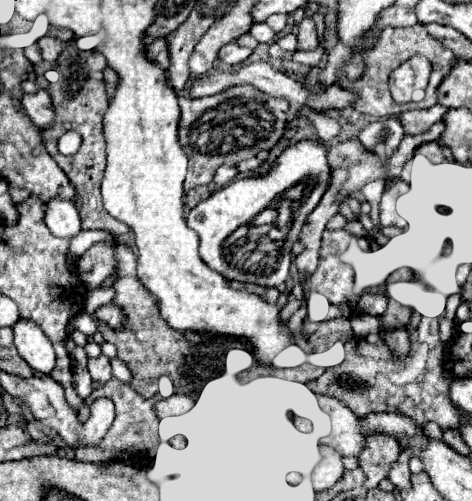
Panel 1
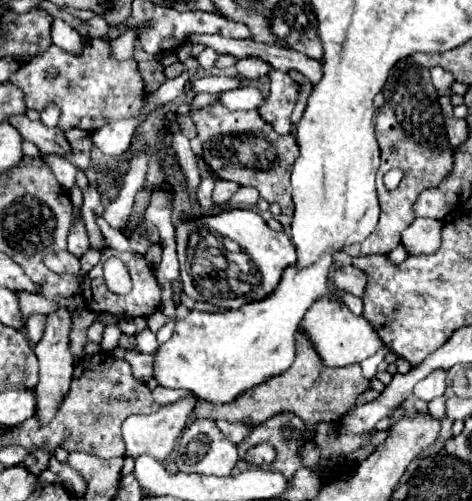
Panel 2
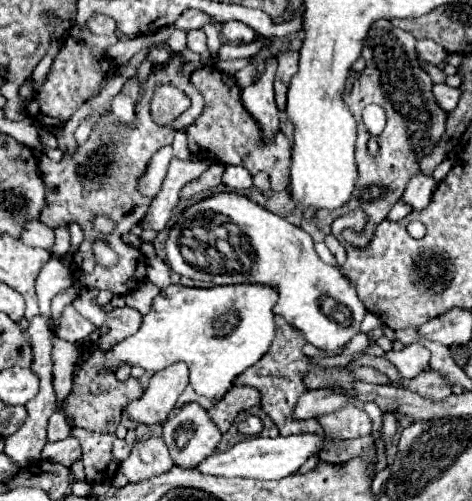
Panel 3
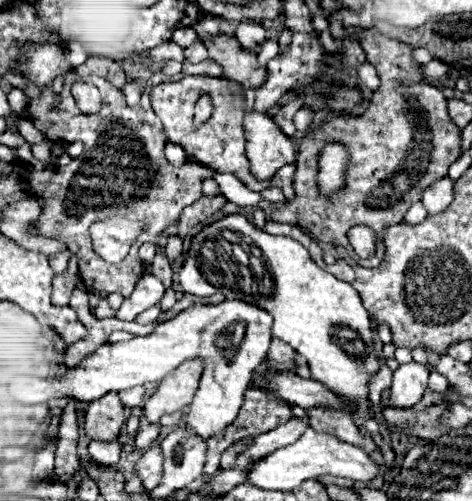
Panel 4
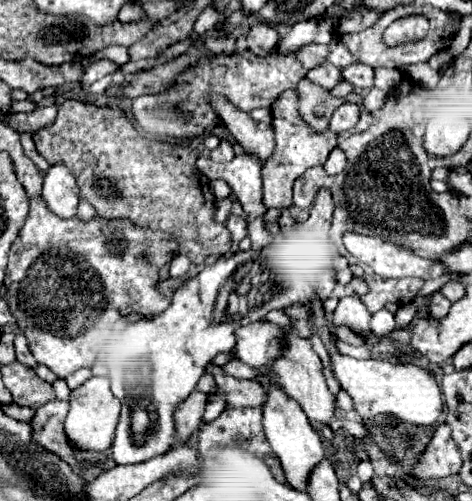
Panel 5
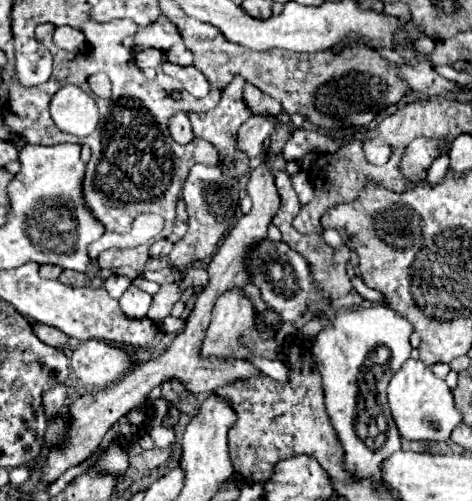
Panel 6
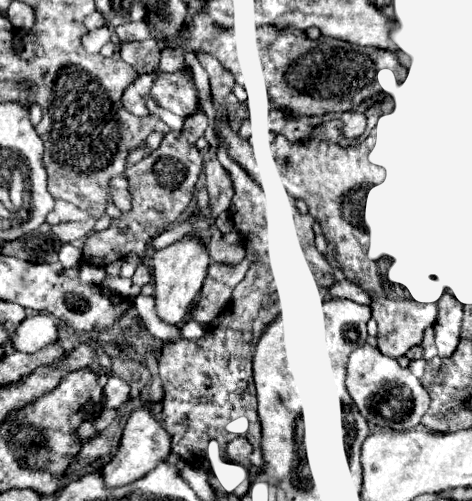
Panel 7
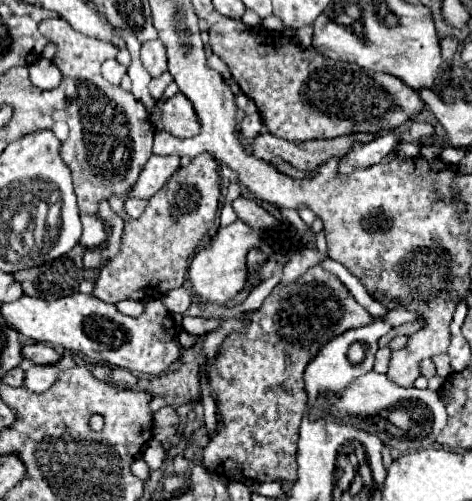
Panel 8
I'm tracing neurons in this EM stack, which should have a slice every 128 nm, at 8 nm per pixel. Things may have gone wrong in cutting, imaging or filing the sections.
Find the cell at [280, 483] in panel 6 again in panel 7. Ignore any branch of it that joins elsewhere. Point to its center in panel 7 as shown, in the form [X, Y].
[239, 451]

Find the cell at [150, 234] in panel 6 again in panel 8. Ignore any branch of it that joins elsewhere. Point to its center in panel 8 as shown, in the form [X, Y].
[94, 232]

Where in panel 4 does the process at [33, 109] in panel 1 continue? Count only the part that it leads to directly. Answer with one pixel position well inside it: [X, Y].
[461, 113]

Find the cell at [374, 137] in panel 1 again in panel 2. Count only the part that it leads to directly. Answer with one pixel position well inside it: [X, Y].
[82, 141]

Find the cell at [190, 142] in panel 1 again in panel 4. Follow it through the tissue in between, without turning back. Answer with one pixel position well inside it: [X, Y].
[220, 144]

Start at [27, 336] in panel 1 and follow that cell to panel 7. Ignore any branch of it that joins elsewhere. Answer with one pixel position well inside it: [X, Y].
[391, 397]

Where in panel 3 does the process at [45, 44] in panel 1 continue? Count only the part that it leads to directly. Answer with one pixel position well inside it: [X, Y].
[435, 54]

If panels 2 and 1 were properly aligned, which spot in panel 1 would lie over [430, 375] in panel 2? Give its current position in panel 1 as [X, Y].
[41, 347]

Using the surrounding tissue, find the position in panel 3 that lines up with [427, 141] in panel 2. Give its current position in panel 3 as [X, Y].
[410, 108]

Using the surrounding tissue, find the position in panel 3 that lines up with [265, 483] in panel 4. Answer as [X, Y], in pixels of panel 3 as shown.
[263, 471]

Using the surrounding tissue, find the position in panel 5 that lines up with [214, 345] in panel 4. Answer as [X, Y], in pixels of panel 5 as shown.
[285, 360]

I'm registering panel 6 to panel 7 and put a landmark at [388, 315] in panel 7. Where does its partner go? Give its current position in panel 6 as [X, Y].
[425, 333]

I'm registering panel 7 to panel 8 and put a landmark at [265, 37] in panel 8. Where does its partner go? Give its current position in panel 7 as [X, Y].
[267, 14]

